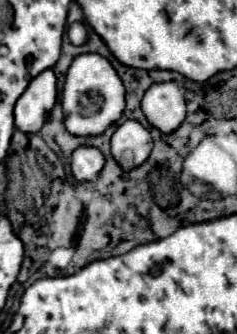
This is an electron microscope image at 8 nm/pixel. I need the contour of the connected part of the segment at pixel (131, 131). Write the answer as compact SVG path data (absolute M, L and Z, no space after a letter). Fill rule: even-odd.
M125 121L111 137L111 153L123 171L131 171L147 161L153 149L149 131L137 121Z

